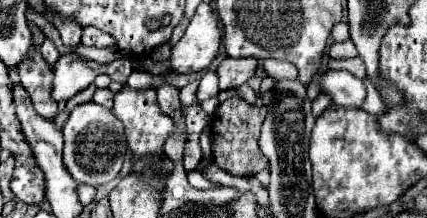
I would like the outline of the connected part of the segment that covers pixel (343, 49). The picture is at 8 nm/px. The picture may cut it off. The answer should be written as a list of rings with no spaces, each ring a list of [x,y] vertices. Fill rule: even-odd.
[[[352,41],[334,43],[334,45],[330,47],[330,57],[332,57],[332,59],[350,59],[350,57],[358,57],[358,49],[354,47]]]

